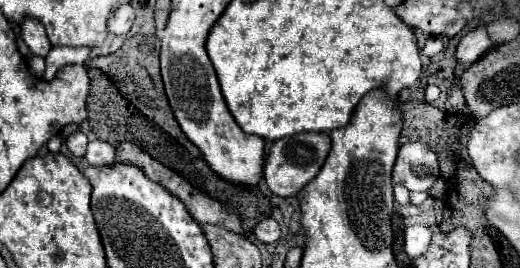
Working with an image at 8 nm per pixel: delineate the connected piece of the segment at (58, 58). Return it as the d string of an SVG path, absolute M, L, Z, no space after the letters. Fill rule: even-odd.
M52 47L46 55L46 71L44 79L54 79L56 71L64 63L84 63L86 57L90 57L92 49L88 47Z

